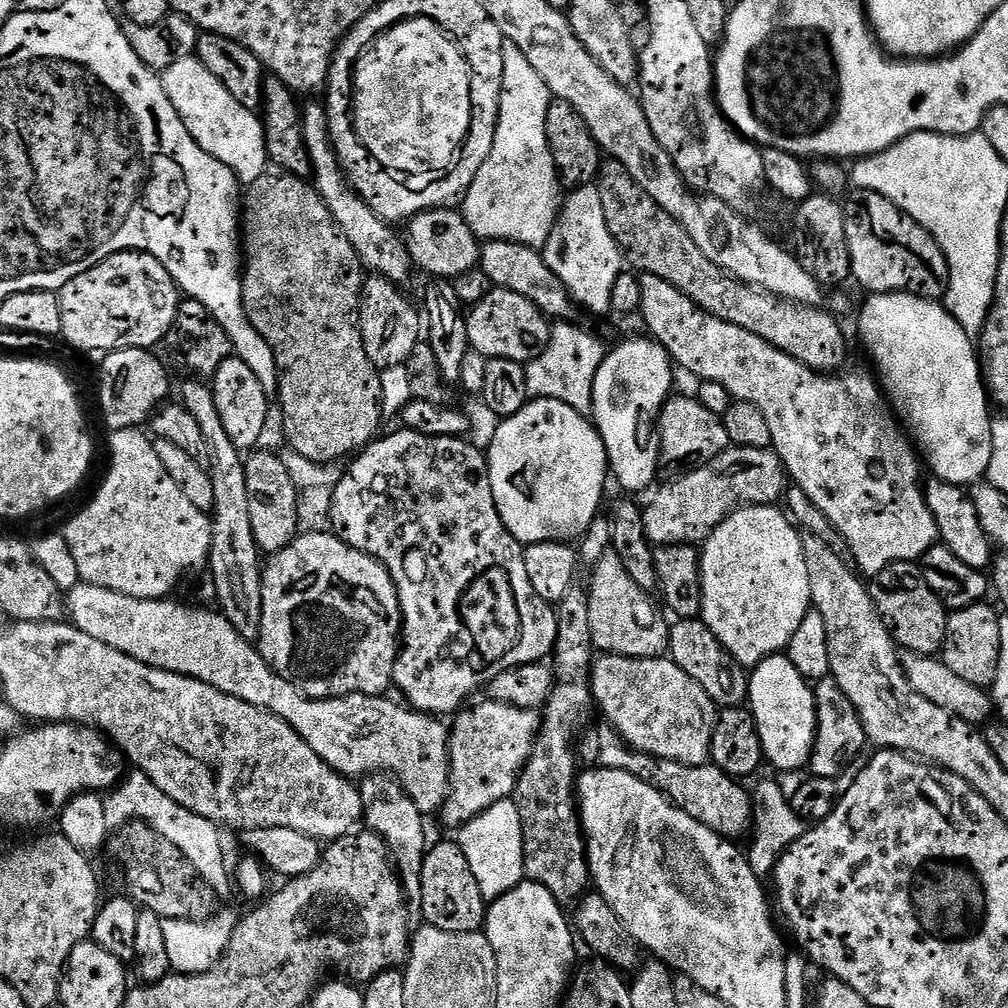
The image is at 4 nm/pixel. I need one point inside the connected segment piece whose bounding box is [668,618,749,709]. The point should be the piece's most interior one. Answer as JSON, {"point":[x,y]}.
{"point":[692,646]}

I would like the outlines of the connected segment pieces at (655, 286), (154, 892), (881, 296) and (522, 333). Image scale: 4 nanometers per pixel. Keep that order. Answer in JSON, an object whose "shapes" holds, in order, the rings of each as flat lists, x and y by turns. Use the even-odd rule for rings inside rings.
{"shapes":[[[644,274,638,283,638,312,644,315,647,335,657,340,679,367,681,364,686,371,700,376,701,381,721,384,733,401,741,400,762,410,766,423,770,425,772,448,780,455,785,473,791,483,804,490,806,498,826,514,838,534,842,534,848,543,851,559,856,559,855,571,861,577,874,578,892,564,923,561,925,554,937,547,939,532,924,503,917,449,886,403,871,371,845,371,832,375,811,372,790,358,790,354,758,338,758,334,750,334,750,330,722,322,722,318,714,318,714,314,706,314,706,310,698,307,689,296,683,296,670,286,670,282]],[[126,824,107,841,106,852,120,863,124,871,127,895,141,909,152,911,162,921,203,920,217,907,218,899,214,890,197,877,194,867,182,853,149,824]],[[882,292,869,295,867,299,860,312,860,340,876,363,875,371,883,395,910,433,926,464,928,459,935,479,961,486,977,483,988,471,993,417,988,416,988,406,984,402,986,388,981,373,972,369,972,363,978,360,973,337,965,332,943,303,911,296,908,292]],[[493,287,486,294,486,298,482,298,477,304,473,304,467,309,468,347,473,352,487,356,489,360,509,360,514,364,527,366,531,360,540,356,542,347,540,323,545,323,545,320,544,313,534,306,534,302,522,298,522,294,514,294,505,288]]]}

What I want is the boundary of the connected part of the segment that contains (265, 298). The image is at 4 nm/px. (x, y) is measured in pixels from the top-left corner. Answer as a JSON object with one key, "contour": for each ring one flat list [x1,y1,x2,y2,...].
{"contour":[[265,170,262,178,247,185,242,196,242,302,244,312,248,315,248,320,254,326,254,330,258,330,258,334,262,334,262,338,276,356,276,371,279,373,280,412,284,415,284,432,288,435,287,447,302,454,302,457,308,458,312,463,335,464,343,461,343,456,347,452,359,453,378,436,376,427,382,422,381,394,378,391,380,372,368,359,358,323,360,298,364,294,365,279,366,269,360,263,354,246,350,246,350,242,341,234,336,219,324,205,316,188,312,187,307,179,296,176,293,172]]}

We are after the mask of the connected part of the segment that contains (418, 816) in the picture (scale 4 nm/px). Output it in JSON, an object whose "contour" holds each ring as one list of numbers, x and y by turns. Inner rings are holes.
{"contour":[[377,774,367,777,359,785,359,790,361,796,367,798,362,817,363,823,377,837,382,838,395,867,397,869,400,867,406,875,415,877,420,871,420,863,424,861,426,851,426,843,424,844,425,817,416,809,415,802,406,795,395,779,389,778,387,775]]}

